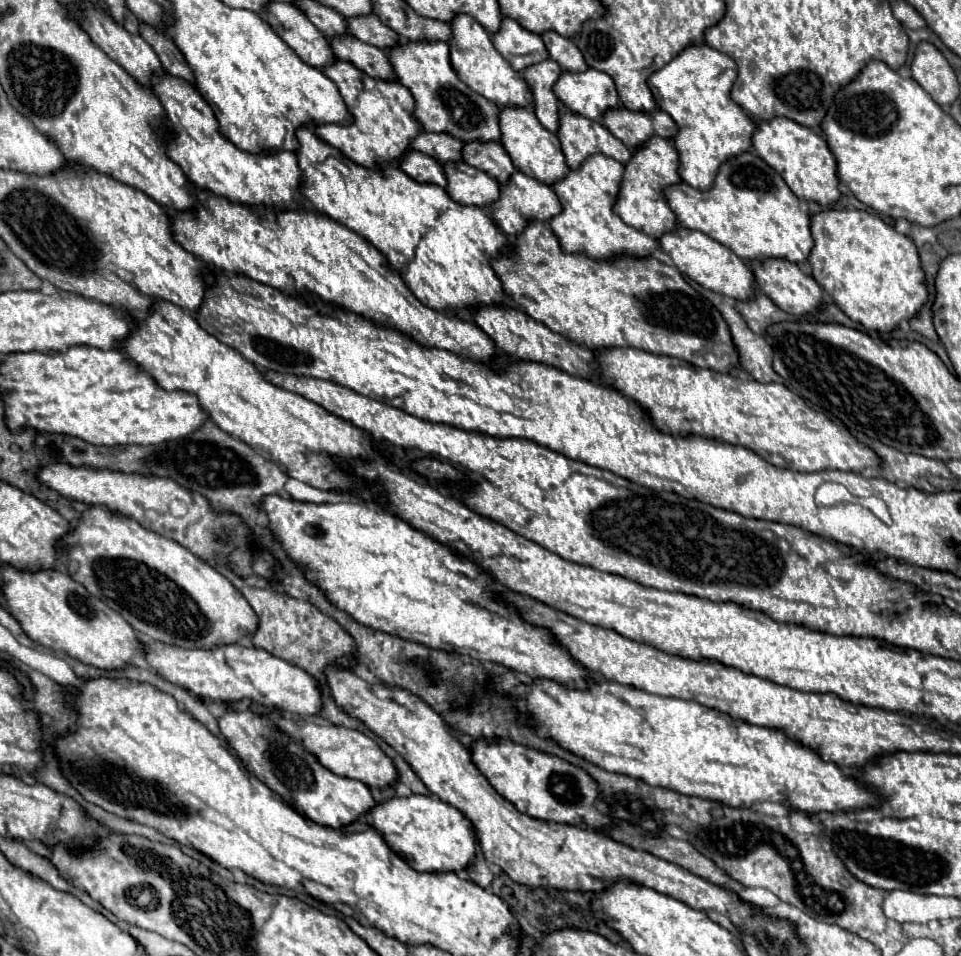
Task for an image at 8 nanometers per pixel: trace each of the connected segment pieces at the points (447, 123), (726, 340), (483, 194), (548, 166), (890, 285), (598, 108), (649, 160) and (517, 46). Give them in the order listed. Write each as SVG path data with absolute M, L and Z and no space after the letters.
M405 43L389 51L389 61L397 73L401 85L405 85L415 97L415 117L421 121L427 133L447 133L463 143L501 141L499 109L483 95L471 91L455 73L449 59L449 45L439 43Z
M533 221L517 237L513 251L501 255L493 261L493 269L503 281L507 297L523 309L535 321L547 325L551 331L583 345L591 351L603 351L613 347L635 347L655 355L669 355L683 359L695 367L715 369L719 373L729 373L729 369L739 367L739 353L733 345L729 325L721 313L697 293L677 267L665 265L655 257L633 259L621 255L613 261L595 263L591 257L581 253L565 253L559 245L559 239L553 235L551 227L541 221Z
M447 163L443 169L449 181L447 193L453 201L459 201L461 205L487 207L499 199L499 183L481 169L467 163Z
M507 107L507 109L501 109L501 113L503 113L503 141L501 143L521 173L525 173L525 175L529 175L529 177L551 187L553 183L561 181L571 171L565 163L557 135L547 131L539 123L537 115L531 109Z
M823 211L811 217L811 233L815 239L815 247L809 255L809 265L813 269L815 281L833 297L833 301L841 307L841 311L853 321L861 323L865 329L875 331L893 331L905 319L913 319L921 307L929 299L925 273L921 269L919 253L915 243L895 231L895 227L887 225L881 217L871 215L867 211Z
M595 69L583 73L563 71L555 83L555 95L569 111L593 121L599 121L607 109L621 107L613 79Z
M653 137L647 141L647 145L639 147L633 153L631 161L625 165L625 175L615 203L615 213L637 231L643 231L653 239L659 239L663 233L675 231L679 227L675 213L671 211L667 199L663 197L663 189L677 183L681 183L677 149L673 147L671 141L663 137Z
M507 17L503 19L501 29L493 33L493 45L515 71L523 71L529 65L549 59L543 39Z

